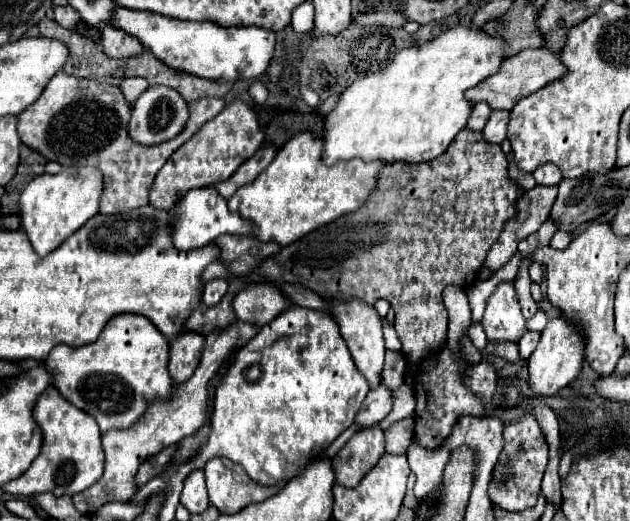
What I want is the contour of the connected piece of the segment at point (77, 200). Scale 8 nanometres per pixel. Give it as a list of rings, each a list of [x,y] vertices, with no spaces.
[[[68,166],[58,174],[36,176],[20,196],[22,230],[26,230],[38,256],[46,256],[98,214],[102,198],[102,172],[96,166]]]

